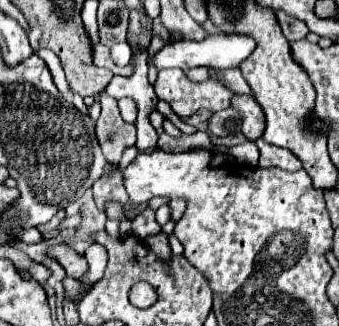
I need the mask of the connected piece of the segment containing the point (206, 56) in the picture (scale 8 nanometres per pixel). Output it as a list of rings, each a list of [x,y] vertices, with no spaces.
[[[215,33],[205,37],[203,41],[193,41],[193,39],[183,39],[179,43],[165,45],[155,57],[153,65],[157,69],[167,69],[167,67],[179,67],[183,71],[189,71],[193,67],[207,67],[213,71],[227,71],[227,69],[237,69],[241,61],[245,61],[253,51],[257,43],[241,33]]]

